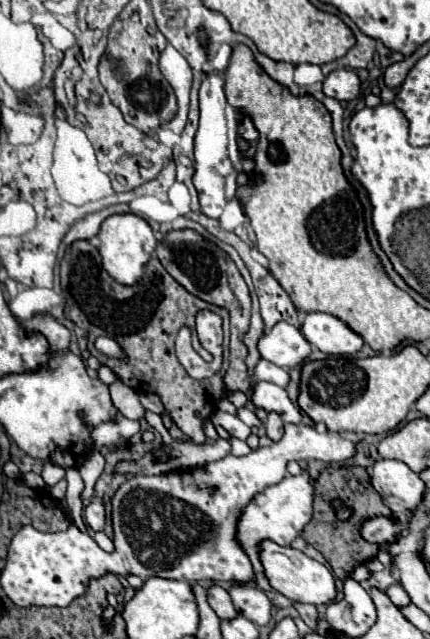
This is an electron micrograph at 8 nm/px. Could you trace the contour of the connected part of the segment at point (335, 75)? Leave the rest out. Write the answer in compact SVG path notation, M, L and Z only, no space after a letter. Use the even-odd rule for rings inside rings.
M335 69L323 81L323 93L337 101L351 101L359 95L359 77L349 69Z

